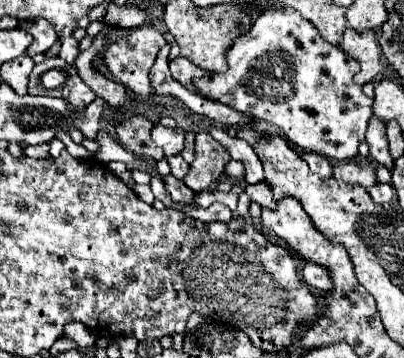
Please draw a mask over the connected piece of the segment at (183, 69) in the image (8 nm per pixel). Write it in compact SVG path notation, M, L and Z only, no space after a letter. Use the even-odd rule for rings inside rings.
M178 56L178 58L170 60L170 72L172 72L174 80L178 80L178 82L180 82L182 86L186 86L186 88L192 88L190 82L192 82L194 78L202 78L202 76L208 74L206 70L196 68L196 66L194 66L190 60L186 60L184 56Z

